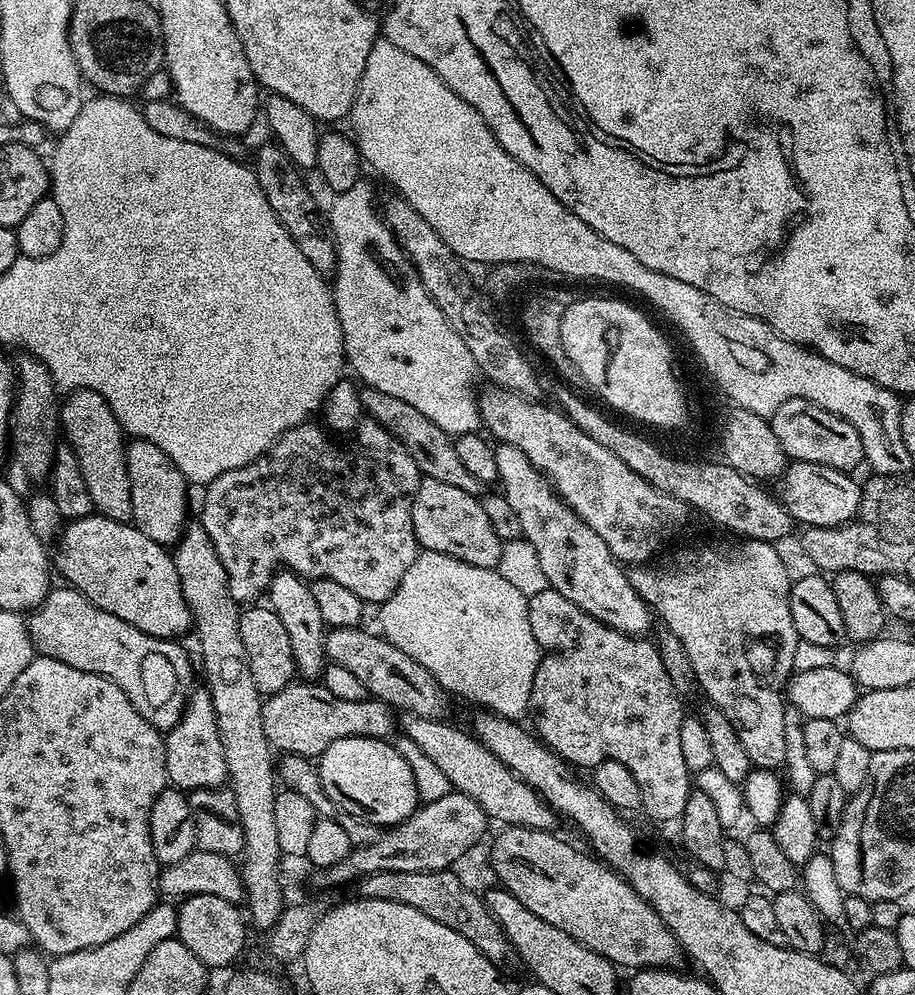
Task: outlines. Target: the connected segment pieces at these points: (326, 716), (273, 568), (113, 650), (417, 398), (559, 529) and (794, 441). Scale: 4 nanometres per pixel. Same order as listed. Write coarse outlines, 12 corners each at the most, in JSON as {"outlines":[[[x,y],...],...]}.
{"outlines":[[[293,682],[262,703],[280,754],[318,758],[338,738],[388,740],[380,700]],[[381,424],[356,453],[286,429],[203,489],[241,605],[281,568],[379,606],[422,477]],[[71,586],[27,617],[41,656],[105,676],[155,728],[180,720],[194,660]],[[362,178],[326,210],[344,359],[455,438],[472,355]],[[522,450],[498,484],[548,587],[643,637],[647,602]],[[810,400],[770,413],[789,461],[847,473],[865,463],[850,422]]]}

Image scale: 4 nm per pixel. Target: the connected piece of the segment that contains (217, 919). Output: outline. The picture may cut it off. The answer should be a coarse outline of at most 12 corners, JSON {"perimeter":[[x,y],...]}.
{"perimeter":[[214,894],[183,897],[176,936],[209,970],[239,958],[245,913]]}

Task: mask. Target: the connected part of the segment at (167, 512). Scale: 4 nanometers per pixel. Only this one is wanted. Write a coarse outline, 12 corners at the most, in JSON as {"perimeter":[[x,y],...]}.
{"perimeter":[[154,442],[127,445],[131,523],[154,542],[184,533],[190,485]]}

